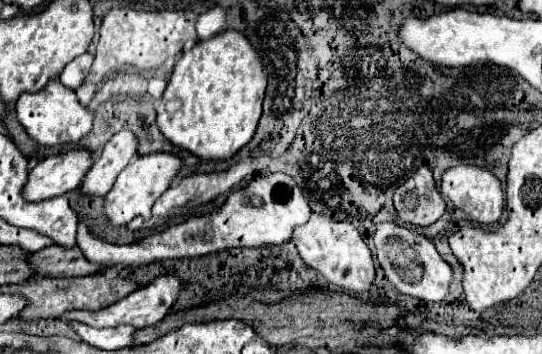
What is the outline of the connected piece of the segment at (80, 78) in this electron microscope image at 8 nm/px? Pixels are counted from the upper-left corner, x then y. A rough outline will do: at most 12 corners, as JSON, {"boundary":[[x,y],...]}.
{"boundary":[[90,52],[64,66],[60,82],[70,90],[82,86],[94,56]]}

